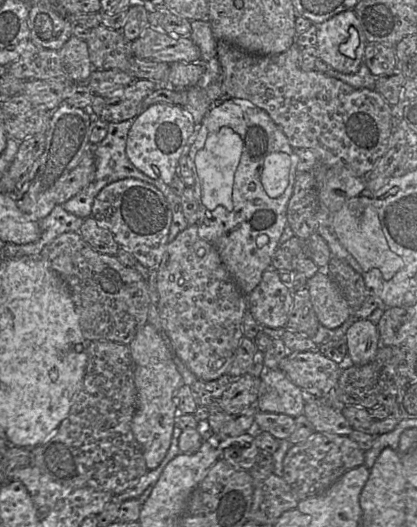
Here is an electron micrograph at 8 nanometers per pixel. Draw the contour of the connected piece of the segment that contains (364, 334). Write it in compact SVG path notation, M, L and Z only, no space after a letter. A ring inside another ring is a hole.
M358 319L346 332L348 356L355 365L365 365L377 354L379 334L377 324L368 319Z

